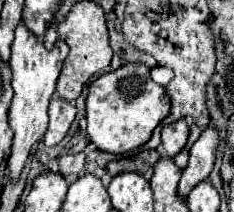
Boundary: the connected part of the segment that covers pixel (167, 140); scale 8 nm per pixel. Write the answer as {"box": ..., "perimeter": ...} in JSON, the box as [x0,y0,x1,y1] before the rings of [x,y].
{"box":[162,119,188,157],"perimeter":[[[186,119],[168,123],[168,125],[162,127],[162,147],[166,149],[166,153],[170,157],[178,155],[182,151],[182,147],[186,145],[186,141],[188,141],[188,123],[186,123]]]}

